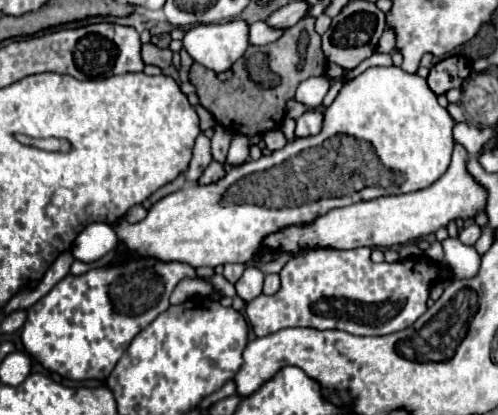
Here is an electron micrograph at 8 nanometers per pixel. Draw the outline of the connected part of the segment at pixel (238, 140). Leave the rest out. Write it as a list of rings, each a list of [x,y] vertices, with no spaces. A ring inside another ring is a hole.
[[[236,133],[232,137],[232,143],[230,143],[228,163],[230,165],[242,165],[244,161],[248,161],[248,147],[250,147],[250,137]]]

